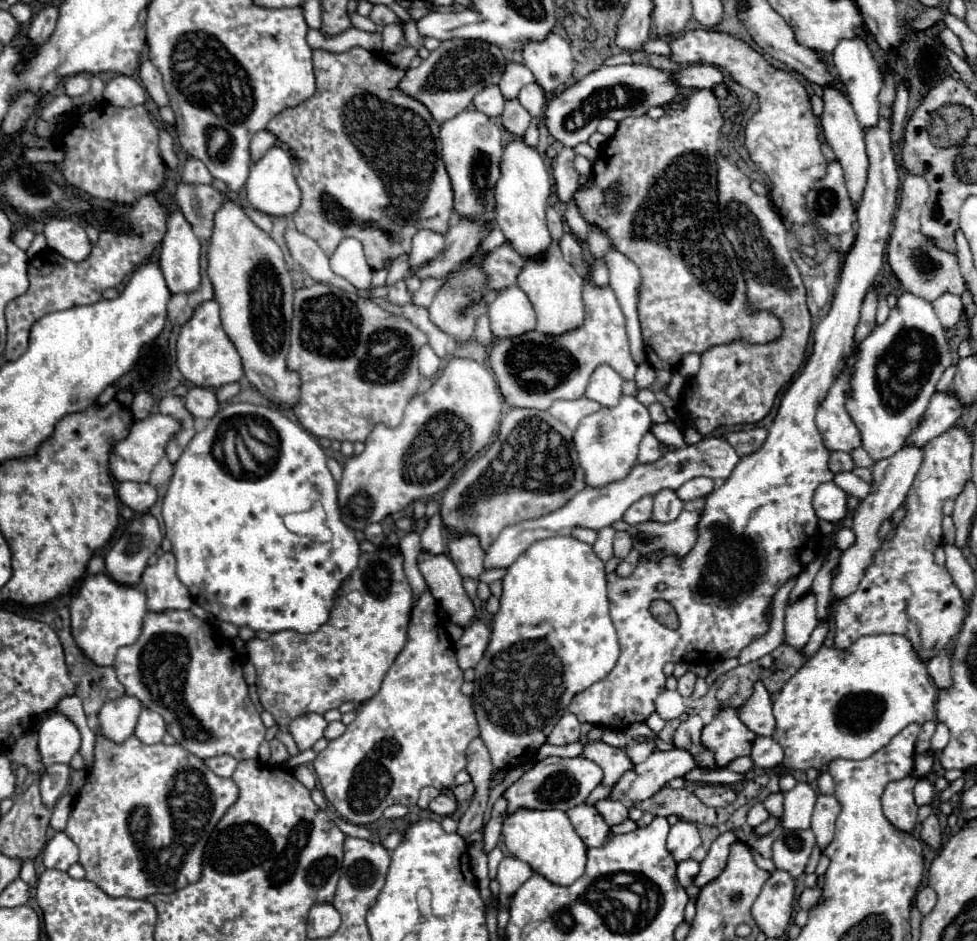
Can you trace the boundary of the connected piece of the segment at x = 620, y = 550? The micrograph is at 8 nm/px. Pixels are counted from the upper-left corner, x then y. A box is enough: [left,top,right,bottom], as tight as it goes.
[613,531,633,557]

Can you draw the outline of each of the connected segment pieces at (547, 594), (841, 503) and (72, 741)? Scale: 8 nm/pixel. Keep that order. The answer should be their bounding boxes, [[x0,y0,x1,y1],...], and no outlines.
[[473,537,619,771],[813,483,851,523],[37,713,81,767]]

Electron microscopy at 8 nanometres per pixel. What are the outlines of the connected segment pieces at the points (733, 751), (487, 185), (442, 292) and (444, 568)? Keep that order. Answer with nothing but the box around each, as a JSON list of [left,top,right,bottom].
[[701,709,755,767],[441,109,503,225],[427,251,489,343],[417,551,475,627]]

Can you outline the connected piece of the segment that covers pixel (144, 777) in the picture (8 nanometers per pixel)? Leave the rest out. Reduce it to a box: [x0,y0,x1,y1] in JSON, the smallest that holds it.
[65,731,237,899]

